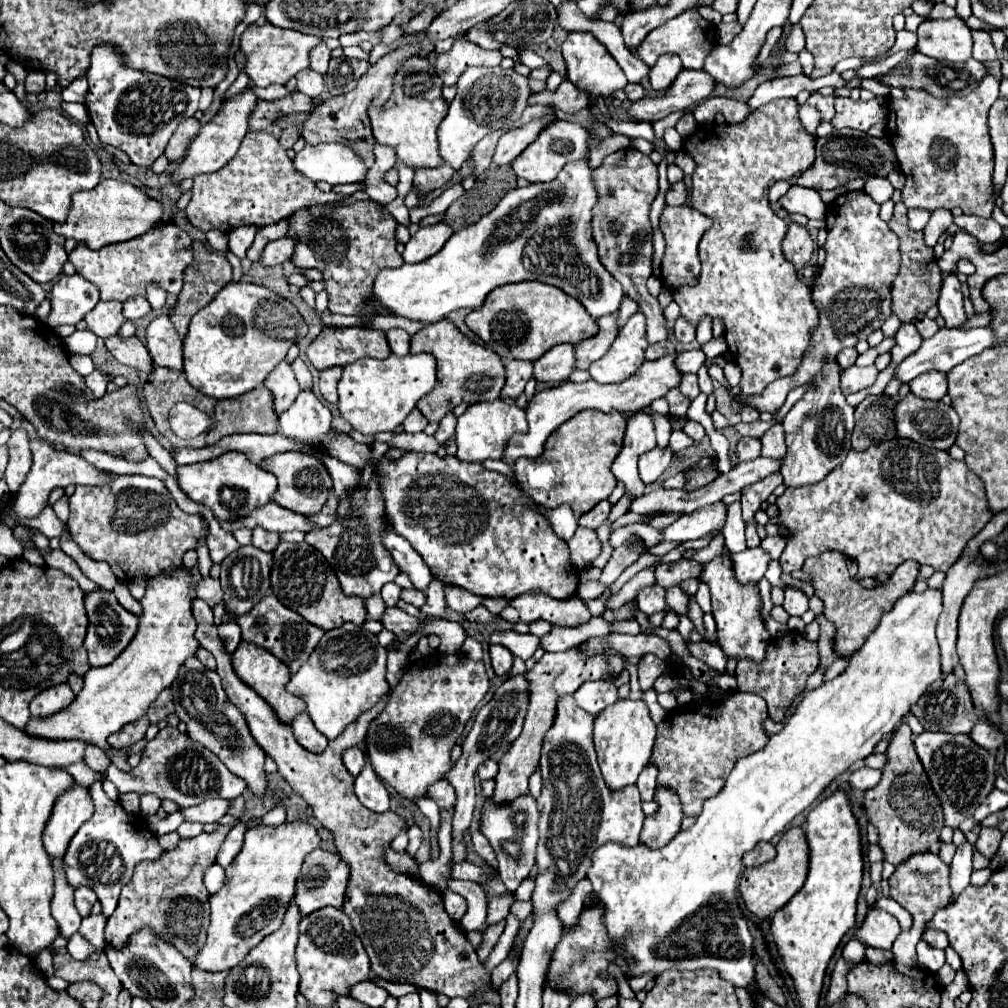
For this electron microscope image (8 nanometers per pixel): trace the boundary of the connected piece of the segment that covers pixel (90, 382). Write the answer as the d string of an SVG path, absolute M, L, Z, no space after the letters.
M94 368L94 372L90 376L86 376L84 380L86 380L86 386L94 392L96 398L104 396L106 386L108 386L108 374L106 374L104 368Z

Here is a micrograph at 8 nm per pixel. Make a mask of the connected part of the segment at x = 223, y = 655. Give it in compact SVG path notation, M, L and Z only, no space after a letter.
M194 598L192 612L198 622L196 638L202 648L214 654L218 664L216 672L222 678L222 686L228 698L242 710L254 740L276 762L278 772L292 786L292 790L312 806L314 818L332 832L338 854L350 864L350 880L342 910L350 916L356 934L362 938L362 944L370 956L372 972L388 982L410 982L420 988L446 994L448 998L458 994L470 998L470 994L476 990L480 992L490 982L490 974L478 962L476 950L468 942L464 930L444 910L442 892L418 878L392 870L384 858L390 840L408 828L406 820L390 810L378 814L364 808L352 790L354 776L344 770L344 750L358 746L364 740L366 728L384 708L386 696L372 710L364 712L356 722L352 722L340 734L340 738L332 740L322 754L312 754L296 742L292 728L282 724L272 708L234 674L230 654L224 650L216 632L212 608Z

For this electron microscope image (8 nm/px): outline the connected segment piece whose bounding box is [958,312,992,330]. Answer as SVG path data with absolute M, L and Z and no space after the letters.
M984 312L984 314L974 314L963 326L960 326L958 330L970 330L970 328L986 327L990 324L991 319L992 316L990 316L989 312Z

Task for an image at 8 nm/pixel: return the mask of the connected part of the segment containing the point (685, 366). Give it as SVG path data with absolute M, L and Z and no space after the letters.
M684 350L676 356L676 368L682 374L698 372L698 368L704 364L704 360L706 360L706 356L702 350Z

